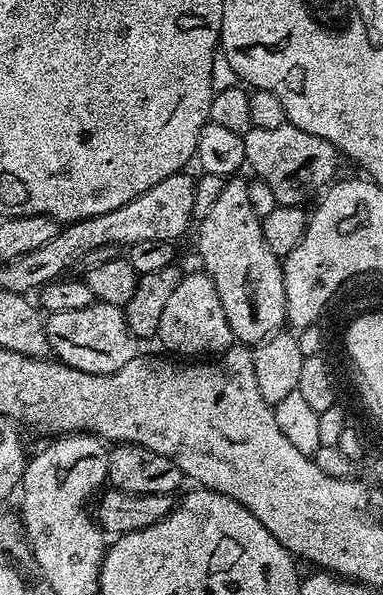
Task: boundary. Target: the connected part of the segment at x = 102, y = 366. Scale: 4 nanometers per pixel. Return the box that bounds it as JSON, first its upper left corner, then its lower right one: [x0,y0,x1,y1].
[45,300,136,374]

